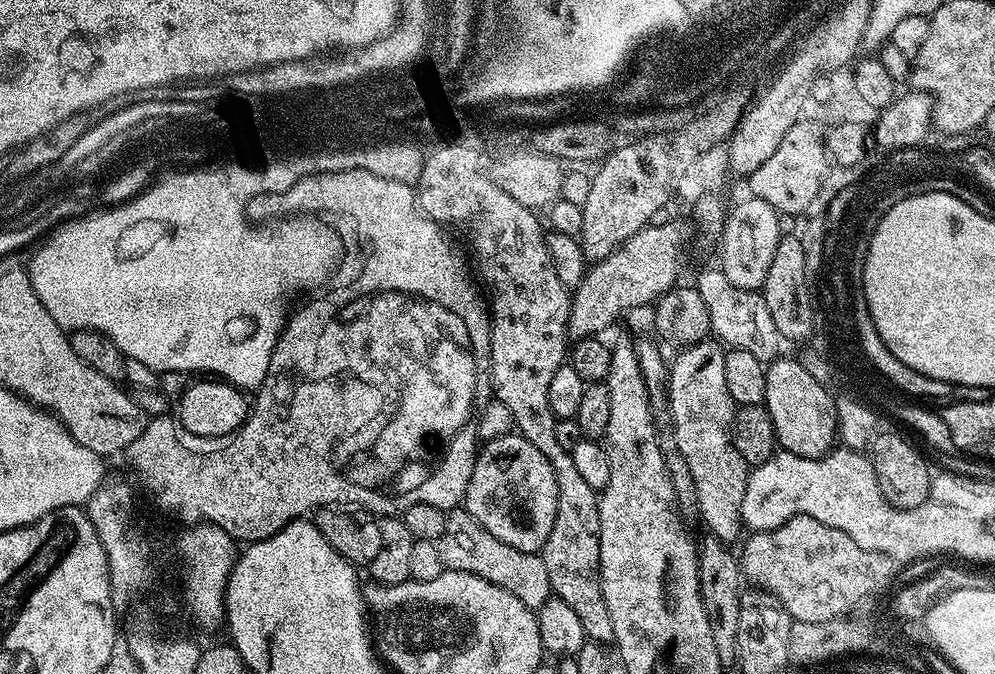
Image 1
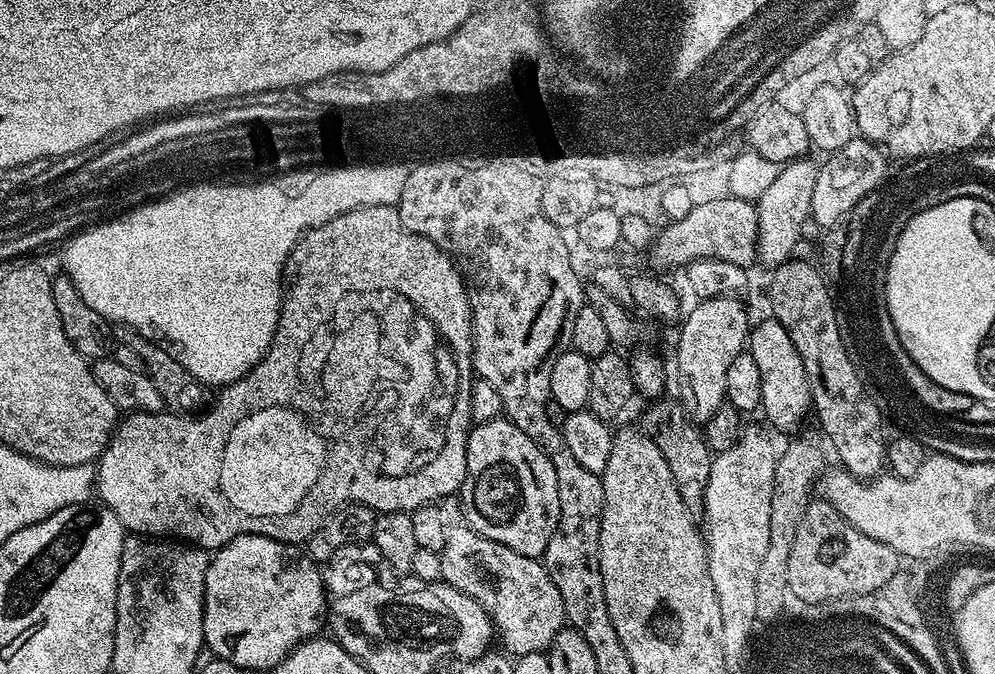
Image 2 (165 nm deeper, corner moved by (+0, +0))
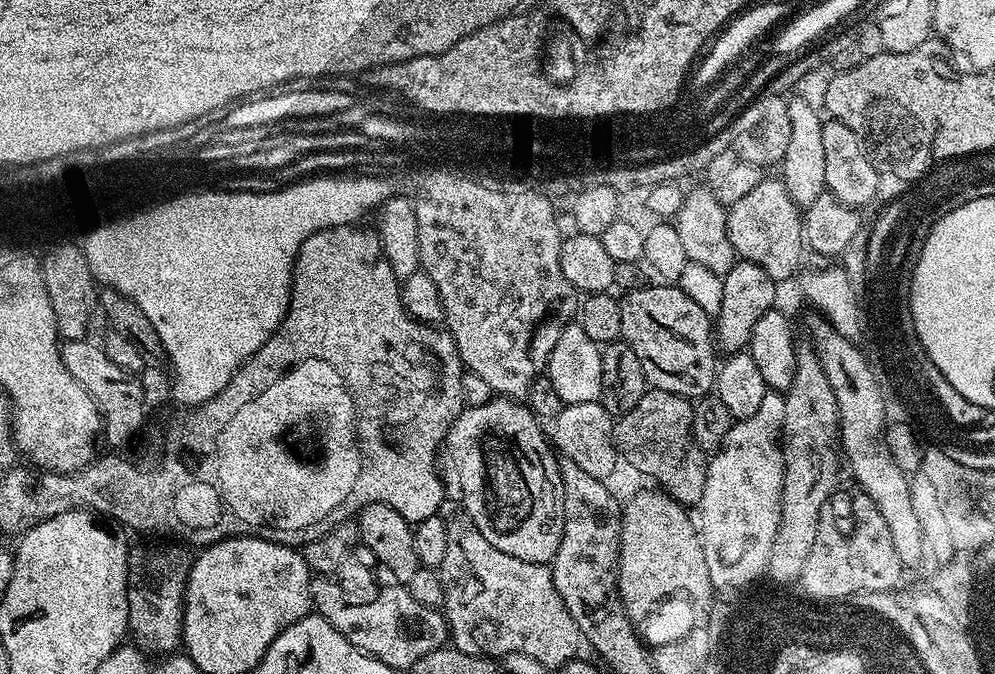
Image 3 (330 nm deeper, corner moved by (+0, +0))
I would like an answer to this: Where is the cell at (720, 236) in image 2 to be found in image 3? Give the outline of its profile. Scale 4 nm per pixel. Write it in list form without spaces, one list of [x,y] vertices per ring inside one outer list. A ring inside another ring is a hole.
[[[762,179],[754,190],[731,204],[727,214],[728,240],[739,259],[762,266],[762,270],[766,270],[766,274],[770,274],[770,278],[777,282],[788,280],[795,274],[800,255],[806,252],[805,225],[802,220],[800,222],[801,209],[790,198],[783,179]]]

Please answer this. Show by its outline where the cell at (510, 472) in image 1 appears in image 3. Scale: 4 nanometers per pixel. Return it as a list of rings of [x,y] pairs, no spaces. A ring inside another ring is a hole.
[[[493,398],[489,404],[465,407],[453,419],[446,441],[446,456],[456,467],[460,479],[460,492],[464,495],[467,519],[502,554],[522,558],[522,562],[551,565],[562,542],[564,521],[564,495],[560,477],[560,460],[549,439],[540,430],[541,421],[532,413],[527,403],[511,398]]]

